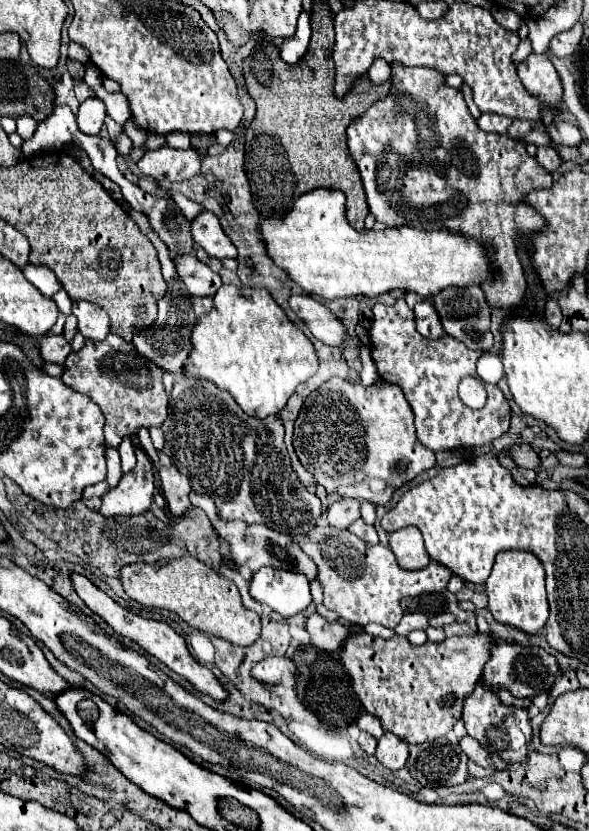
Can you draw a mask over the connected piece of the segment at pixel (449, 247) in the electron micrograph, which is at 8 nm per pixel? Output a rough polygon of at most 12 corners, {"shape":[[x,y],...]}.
{"shape":[[345,195],[261,217],[269,259],[323,299],[481,285],[455,231],[355,231]]}

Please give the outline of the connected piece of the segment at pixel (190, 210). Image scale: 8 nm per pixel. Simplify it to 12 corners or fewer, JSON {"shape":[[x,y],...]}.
{"shape":[[171,191],[177,207],[185,213],[187,219],[199,215],[203,207],[197,207],[185,195]]}

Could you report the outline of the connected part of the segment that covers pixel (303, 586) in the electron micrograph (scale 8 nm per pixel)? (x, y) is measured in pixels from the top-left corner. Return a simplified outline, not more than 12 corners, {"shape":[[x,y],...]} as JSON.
{"shape":[[263,567],[251,579],[251,597],[281,617],[305,613],[309,579]]}

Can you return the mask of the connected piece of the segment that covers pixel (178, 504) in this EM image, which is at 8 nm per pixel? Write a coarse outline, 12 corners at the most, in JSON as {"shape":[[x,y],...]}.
{"shape":[[161,467],[167,509],[179,517],[189,507],[191,485],[177,467]]}

